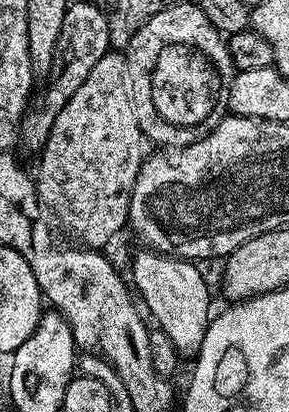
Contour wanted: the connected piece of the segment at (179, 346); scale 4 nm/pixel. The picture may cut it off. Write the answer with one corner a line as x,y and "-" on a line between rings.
144,252
132,262
131,285
140,289
144,297
143,309
152,313
151,321
166,336
170,336
170,344
174,344
181,359
192,360
202,348
202,340
208,331
210,313
208,314
208,294
210,287
206,284
204,275
192,260
185,260
166,254

